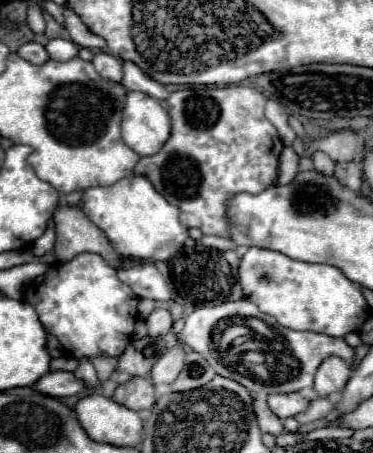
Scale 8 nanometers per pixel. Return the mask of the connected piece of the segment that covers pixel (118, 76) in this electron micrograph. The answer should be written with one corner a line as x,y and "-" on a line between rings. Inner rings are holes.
96,53
94,59
92,59
92,65
96,67
96,71
102,75
102,77
108,77
110,81
116,81
116,83
122,83
122,59
110,55
110,53

